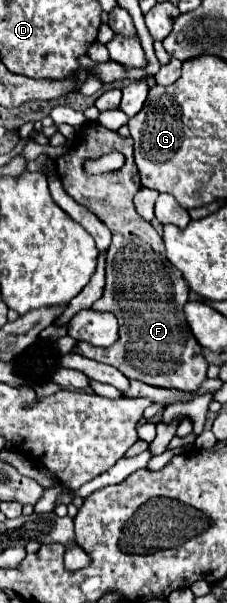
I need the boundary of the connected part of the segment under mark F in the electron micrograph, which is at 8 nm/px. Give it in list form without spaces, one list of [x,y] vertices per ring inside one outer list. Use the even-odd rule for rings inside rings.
[[[96,121],[86,123],[78,133],[76,145],[58,157],[54,167],[68,195],[98,215],[98,219],[104,221],[112,231],[112,245],[106,257],[104,295],[92,305],[92,309],[110,311],[116,315],[120,323],[120,339],[108,349],[82,341],[74,353],[108,363],[120,369],[126,377],[148,385],[198,391],[208,379],[208,361],[204,359],[202,347],[192,337],[192,331],[184,321],[182,307],[188,299],[188,283],[182,279],[182,273],[166,259],[162,235],[158,235],[156,229],[134,209],[132,197],[140,189],[140,179],[132,157],[132,137],[122,137],[118,131],[110,131]],[[112,151],[120,151],[126,157],[122,169],[100,175],[84,173],[82,163],[86,159],[98,159]]]

